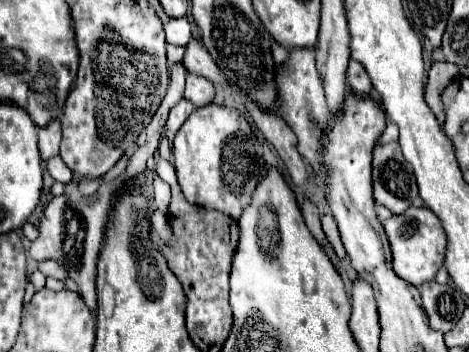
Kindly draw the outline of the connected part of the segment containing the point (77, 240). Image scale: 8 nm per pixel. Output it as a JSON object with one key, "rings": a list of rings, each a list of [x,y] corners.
{"rings":[[[173,63],[169,67],[171,71],[171,83],[169,83],[169,91],[165,95],[165,99],[161,101],[161,107],[157,109],[157,113],[153,115],[151,123],[147,125],[147,143],[143,147],[137,147],[137,151],[129,157],[129,163],[125,167],[125,171],[113,179],[113,181],[105,181],[101,183],[101,187],[97,189],[97,193],[93,197],[85,197],[75,189],[75,183],[67,183],[65,185],[65,195],[53,197],[51,203],[47,205],[43,219],[41,219],[41,233],[39,237],[31,243],[29,255],[35,261],[43,261],[43,259],[55,259],[59,263],[65,265],[65,269],[69,271],[71,279],[81,287],[83,293],[83,301],[89,309],[93,309],[93,313],[97,313],[97,295],[95,295],[95,261],[99,255],[99,247],[103,241],[103,231],[105,231],[105,221],[111,209],[111,199],[121,193],[123,187],[127,187],[135,177],[139,177],[145,171],[145,163],[147,159],[157,151],[159,147],[159,139],[163,135],[163,127],[165,127],[165,119],[171,111],[171,107],[183,97],[183,85],[185,85],[185,73],[187,69],[183,67],[183,63]]]}

